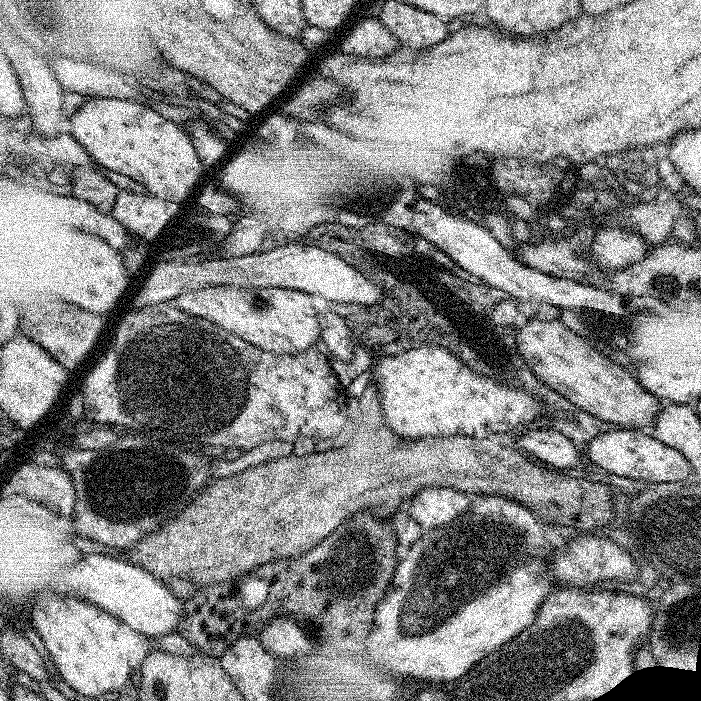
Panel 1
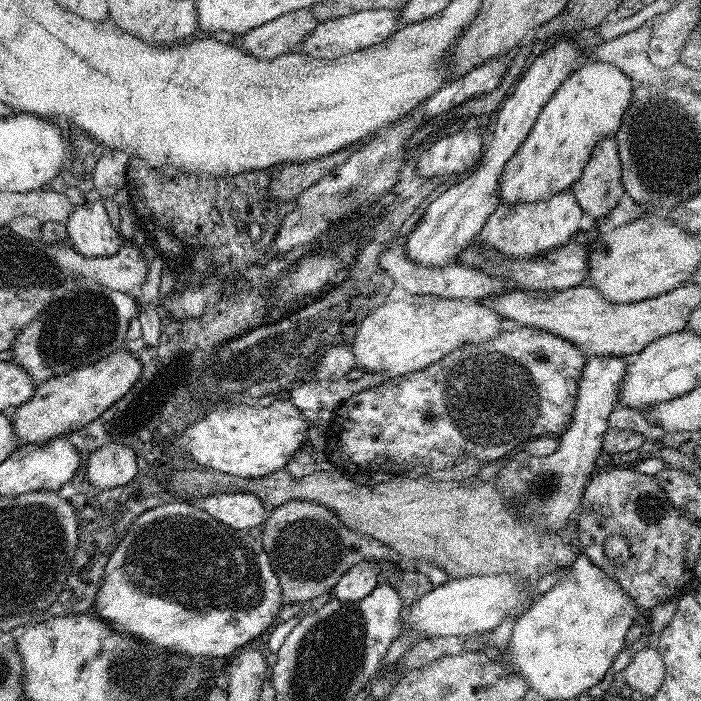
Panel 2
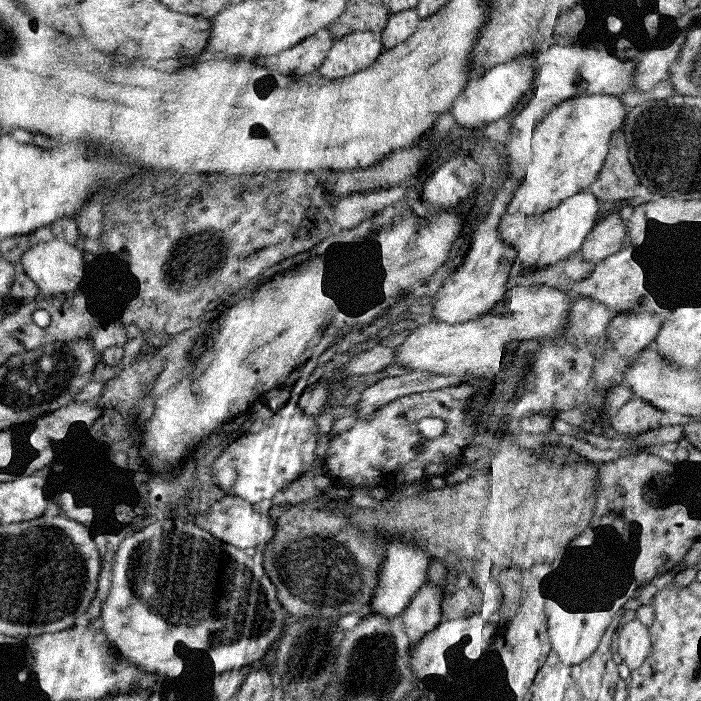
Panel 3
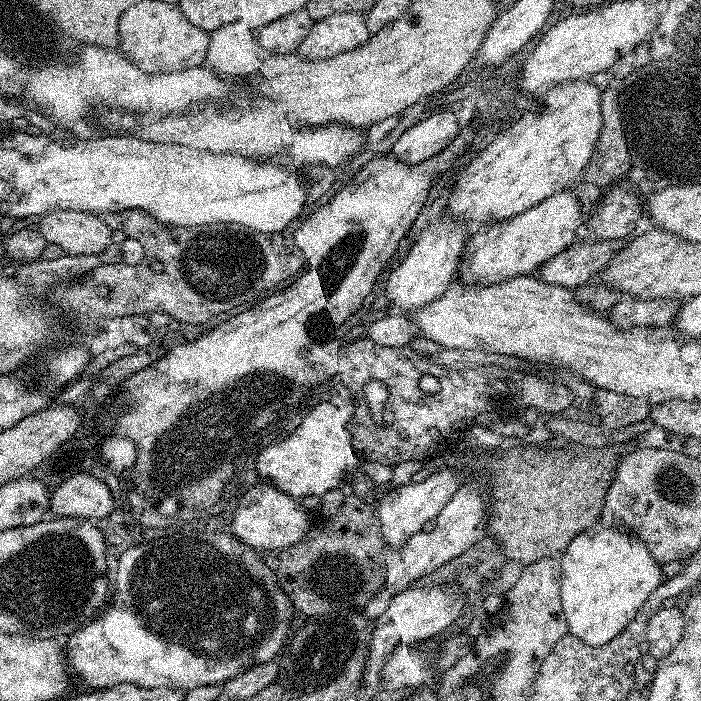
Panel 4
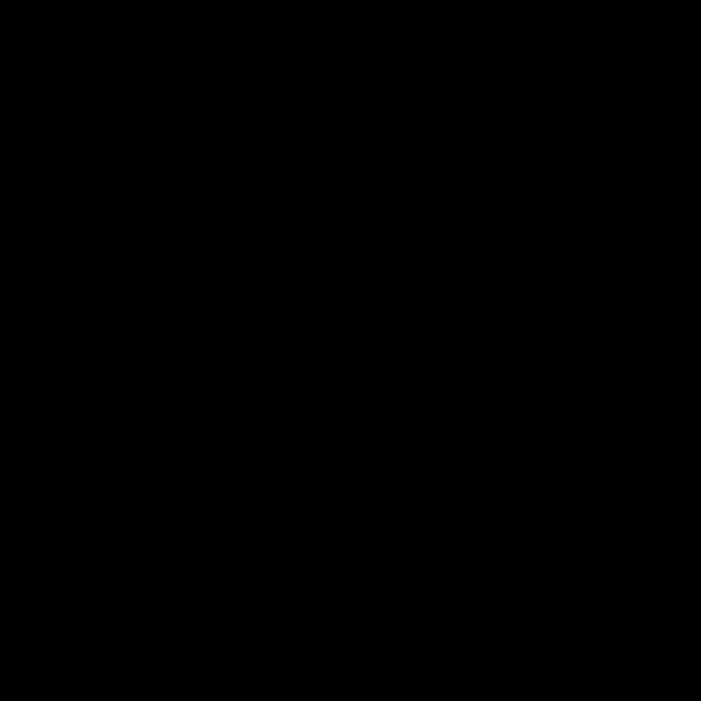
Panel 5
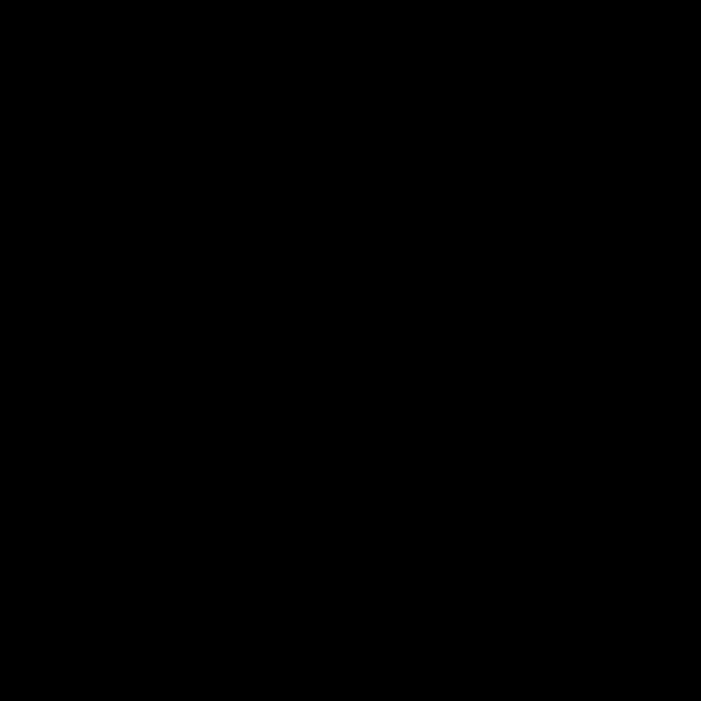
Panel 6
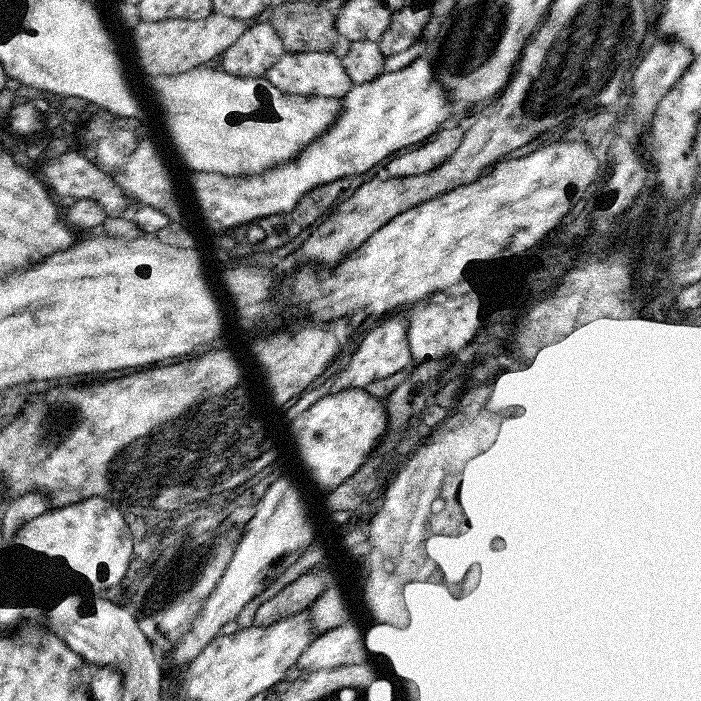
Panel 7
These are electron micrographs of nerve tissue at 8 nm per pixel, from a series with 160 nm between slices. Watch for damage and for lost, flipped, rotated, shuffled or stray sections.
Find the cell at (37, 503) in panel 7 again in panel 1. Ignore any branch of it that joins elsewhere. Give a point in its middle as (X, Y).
(552, 448)

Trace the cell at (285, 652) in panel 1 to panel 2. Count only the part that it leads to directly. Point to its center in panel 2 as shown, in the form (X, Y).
(354, 586)

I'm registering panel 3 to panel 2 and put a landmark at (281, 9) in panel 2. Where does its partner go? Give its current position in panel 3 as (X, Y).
(309, 29)

